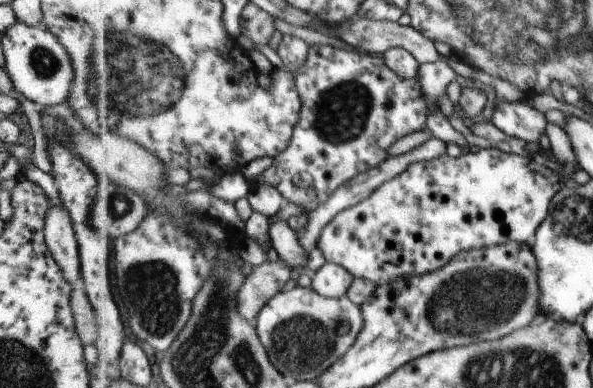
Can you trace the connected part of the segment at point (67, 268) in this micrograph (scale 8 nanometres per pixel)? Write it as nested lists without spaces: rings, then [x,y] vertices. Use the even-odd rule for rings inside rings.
[[[49,205],[43,219],[43,238],[59,267],[63,278],[71,287],[80,286],[77,241],[67,211],[60,205]]]

